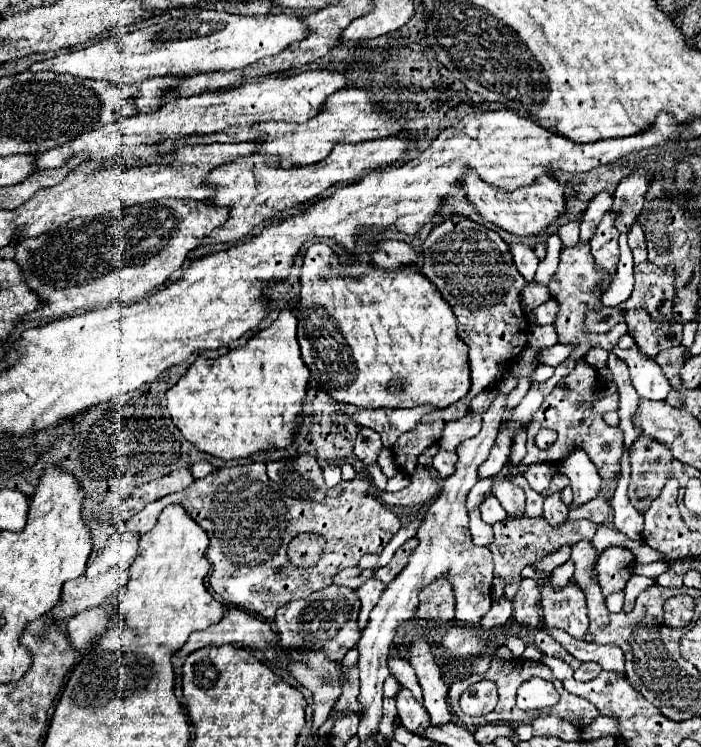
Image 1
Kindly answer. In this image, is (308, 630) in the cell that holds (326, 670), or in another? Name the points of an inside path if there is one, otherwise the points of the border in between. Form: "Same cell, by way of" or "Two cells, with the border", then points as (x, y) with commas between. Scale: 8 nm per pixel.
Two cells, with the border (286, 649), (290, 648), (302, 651), (308, 650), (309, 652), (322, 652), (325, 653), (325, 656), (329, 657), (329, 660), (339, 663)

